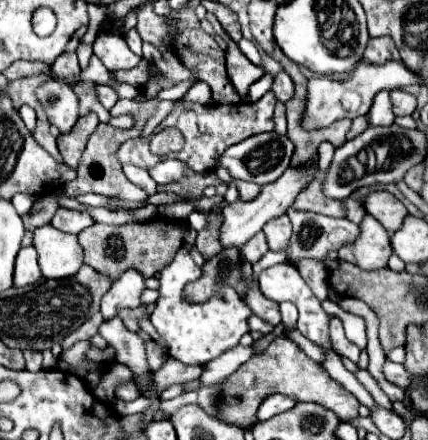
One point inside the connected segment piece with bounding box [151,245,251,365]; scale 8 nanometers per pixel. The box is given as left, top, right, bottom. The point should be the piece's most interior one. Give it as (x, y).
(195, 334)

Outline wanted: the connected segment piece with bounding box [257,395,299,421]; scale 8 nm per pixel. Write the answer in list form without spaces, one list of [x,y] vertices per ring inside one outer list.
[[[271,395],[269,399],[265,399],[265,403],[261,403],[259,413],[257,413],[257,419],[259,419],[259,421],[271,419],[273,415],[279,415],[279,413],[285,413],[285,411],[293,409],[293,405],[297,405],[297,403],[299,403],[299,401],[297,401],[297,399],[293,399],[293,397]]]

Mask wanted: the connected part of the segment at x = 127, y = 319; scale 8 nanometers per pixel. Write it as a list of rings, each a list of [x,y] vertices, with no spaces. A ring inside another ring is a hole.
[[[141,305],[136,309],[123,309],[119,312],[119,317],[124,325],[133,332],[140,330],[138,322],[141,319],[147,319],[149,316],[146,314],[146,306]]]

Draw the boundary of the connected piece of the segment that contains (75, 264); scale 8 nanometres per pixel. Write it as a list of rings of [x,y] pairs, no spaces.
[[[53,225],[35,229],[33,247],[39,253],[39,267],[45,279],[63,279],[75,275],[83,265],[83,249],[77,237],[63,233]]]

